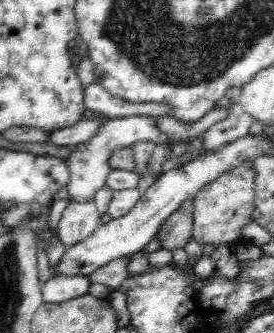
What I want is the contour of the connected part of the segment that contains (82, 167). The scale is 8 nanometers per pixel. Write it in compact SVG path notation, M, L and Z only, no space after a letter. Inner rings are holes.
M129 116L107 120L97 129L97 134L89 139L89 142L82 142L79 146L73 147L67 155L67 165L70 168L69 181L65 185L69 202L94 201L94 195L105 187L107 176L111 170L110 155L118 149L129 148L138 142L157 142L160 132L153 124L153 118L147 116Z

